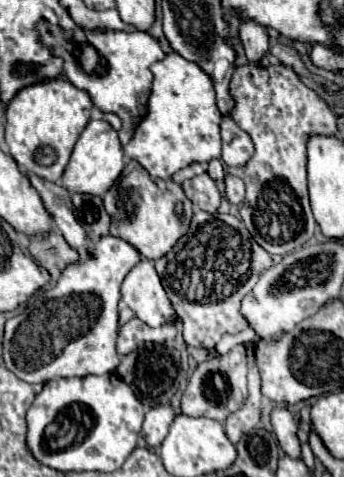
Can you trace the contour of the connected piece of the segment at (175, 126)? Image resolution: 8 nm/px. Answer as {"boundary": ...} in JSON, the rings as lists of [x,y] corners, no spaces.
{"boundary":[[[168,54],[164,60],[150,66],[154,74],[148,114],[138,124],[132,140],[124,146],[126,158],[138,160],[154,178],[170,178],[192,162],[210,162],[220,158],[220,112],[214,100],[210,76],[198,64]]]}

